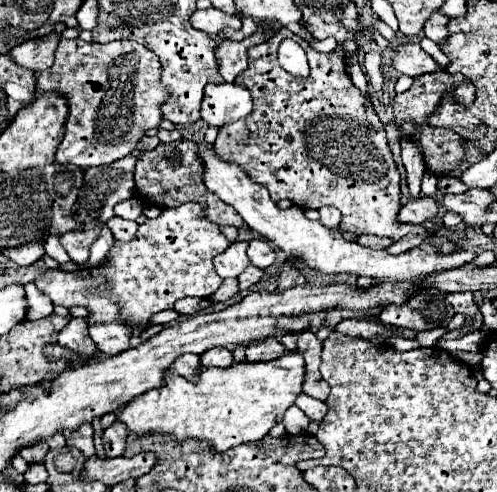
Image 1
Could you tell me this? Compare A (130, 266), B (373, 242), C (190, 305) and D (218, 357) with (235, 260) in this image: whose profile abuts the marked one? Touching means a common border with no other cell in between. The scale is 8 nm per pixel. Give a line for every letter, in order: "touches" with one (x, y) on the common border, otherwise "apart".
A: touches (213, 262)
B: apart
C: apart
D: apart

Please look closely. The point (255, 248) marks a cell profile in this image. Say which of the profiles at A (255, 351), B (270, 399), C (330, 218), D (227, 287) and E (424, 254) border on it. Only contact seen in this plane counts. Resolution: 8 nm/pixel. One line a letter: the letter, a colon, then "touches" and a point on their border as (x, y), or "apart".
A: apart
B: apart
C: apart
D: apart
E: touches (269, 242)

